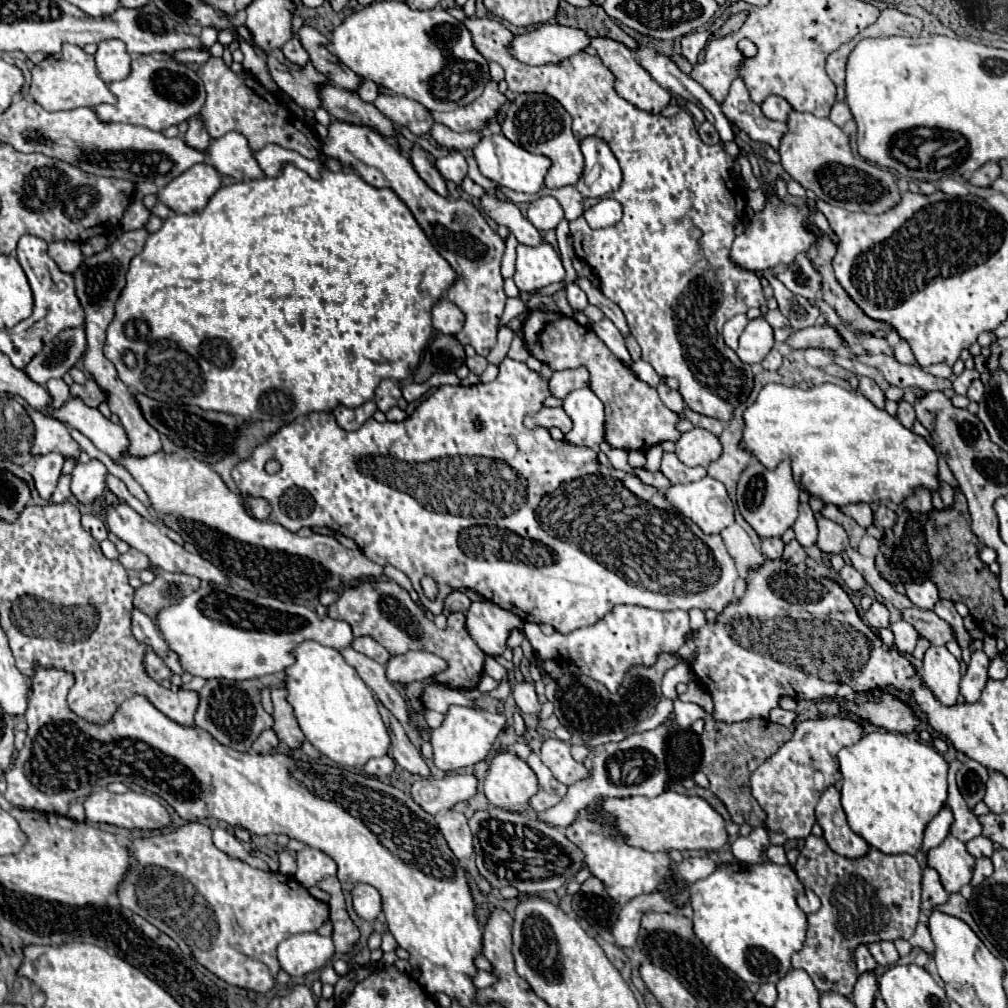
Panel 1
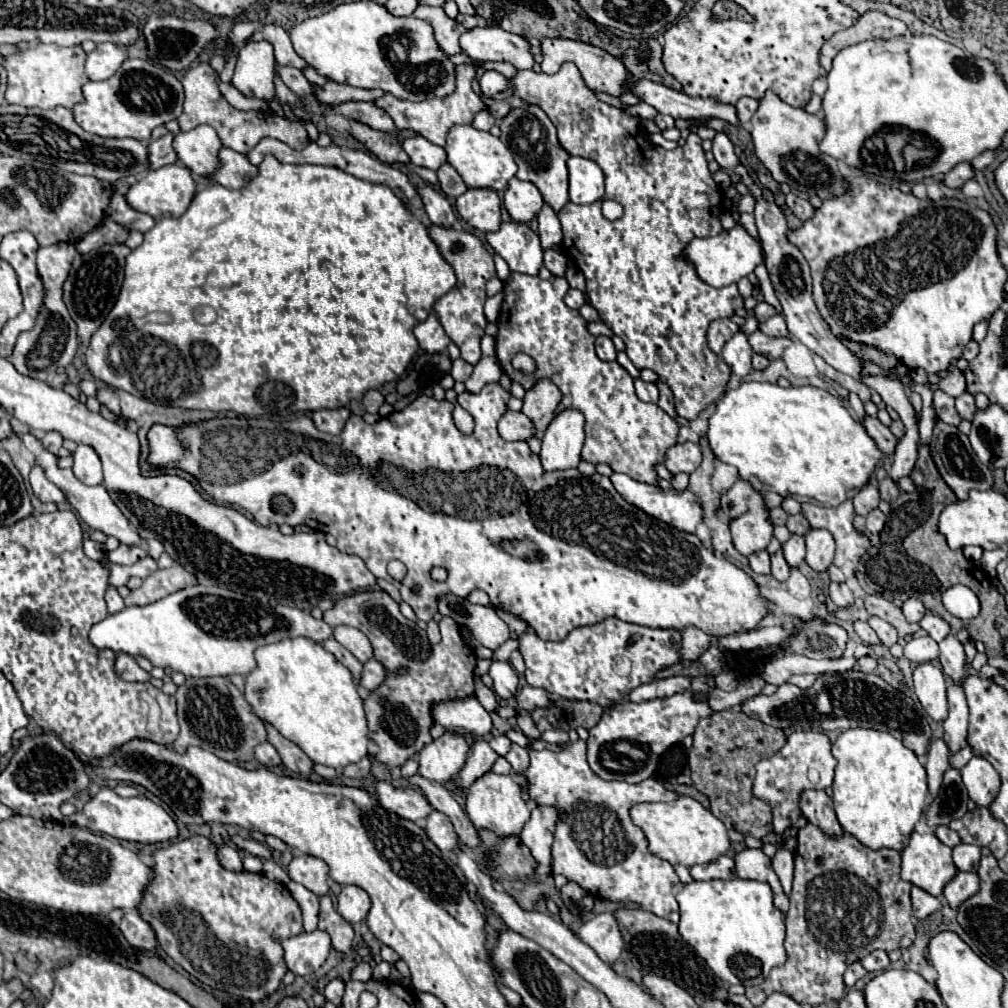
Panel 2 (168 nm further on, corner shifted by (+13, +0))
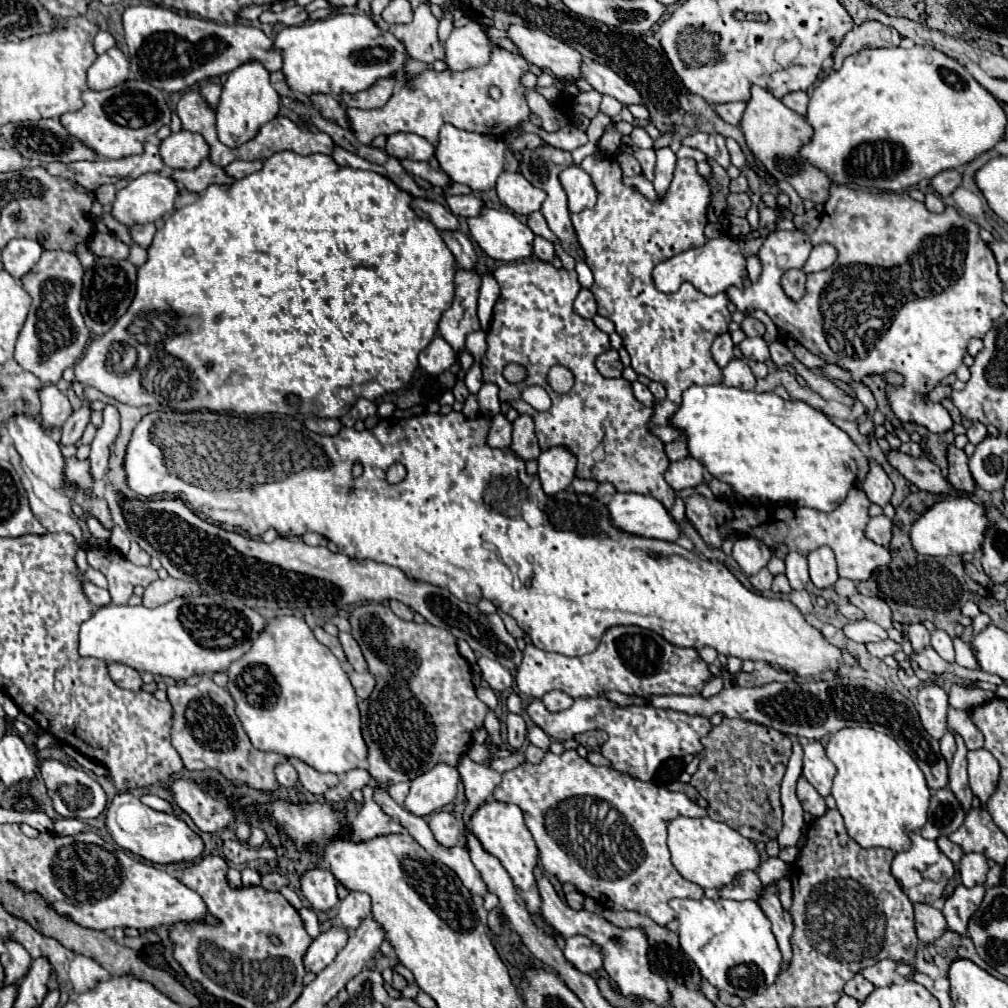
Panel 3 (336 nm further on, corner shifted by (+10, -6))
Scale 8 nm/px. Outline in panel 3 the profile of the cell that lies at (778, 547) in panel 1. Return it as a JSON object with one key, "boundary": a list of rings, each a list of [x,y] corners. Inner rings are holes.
{"boundary":[[[762,568],[758,574],[754,574],[754,576],[750,576],[750,582],[752,582],[752,586],[756,588],[756,590],[760,590],[760,592],[764,592],[764,590],[770,590],[770,586],[772,586],[772,574],[770,574],[770,570],[768,568]]]}

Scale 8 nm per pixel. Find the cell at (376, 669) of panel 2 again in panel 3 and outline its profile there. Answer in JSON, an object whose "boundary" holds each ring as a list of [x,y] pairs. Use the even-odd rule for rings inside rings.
{"boundary":[[[352,670],[348,676],[350,676],[350,682],[352,682],[358,698],[364,700],[364,698],[368,698],[372,694],[376,680],[374,680],[374,676],[370,672],[354,672]]]}

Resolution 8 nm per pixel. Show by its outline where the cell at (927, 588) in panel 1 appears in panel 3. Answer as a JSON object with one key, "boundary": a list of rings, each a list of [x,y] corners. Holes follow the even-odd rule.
{"boundary":[[[910,624],[908,626],[908,636],[910,636],[910,642],[912,642],[916,652],[930,644],[930,632],[926,630],[924,624]]]}

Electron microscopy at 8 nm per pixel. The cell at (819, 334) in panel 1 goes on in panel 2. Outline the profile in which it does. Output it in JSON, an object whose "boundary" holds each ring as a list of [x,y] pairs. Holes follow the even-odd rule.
{"boundary":[[[755,330],[747,338],[749,338],[753,352],[757,352],[757,354],[769,358],[769,360],[781,358],[783,350],[791,344],[791,340],[787,340],[787,338],[767,338],[765,334],[761,334],[761,330]]]}

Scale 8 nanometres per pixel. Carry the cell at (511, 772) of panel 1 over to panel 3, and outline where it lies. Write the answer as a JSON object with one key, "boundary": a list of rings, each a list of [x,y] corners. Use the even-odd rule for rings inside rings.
{"boundary":[[[486,800],[484,804],[480,804],[476,808],[476,812],[470,818],[470,830],[476,834],[476,838],[482,842],[484,850],[488,850],[490,854],[494,854],[502,866],[506,868],[506,872],[510,874],[516,890],[520,892],[522,900],[526,902],[528,910],[534,914],[540,910],[540,894],[536,888],[536,880],[534,880],[534,866],[538,862],[538,848],[536,842],[524,822],[524,814],[516,804],[506,804],[500,800]]]}

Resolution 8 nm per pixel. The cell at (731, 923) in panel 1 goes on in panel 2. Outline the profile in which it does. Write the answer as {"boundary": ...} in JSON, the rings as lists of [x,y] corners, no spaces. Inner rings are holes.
{"boundary":[[[753,880],[691,882],[679,894],[679,934],[727,984],[757,986],[769,978],[771,968],[785,962],[783,914],[773,906],[767,884]]]}

